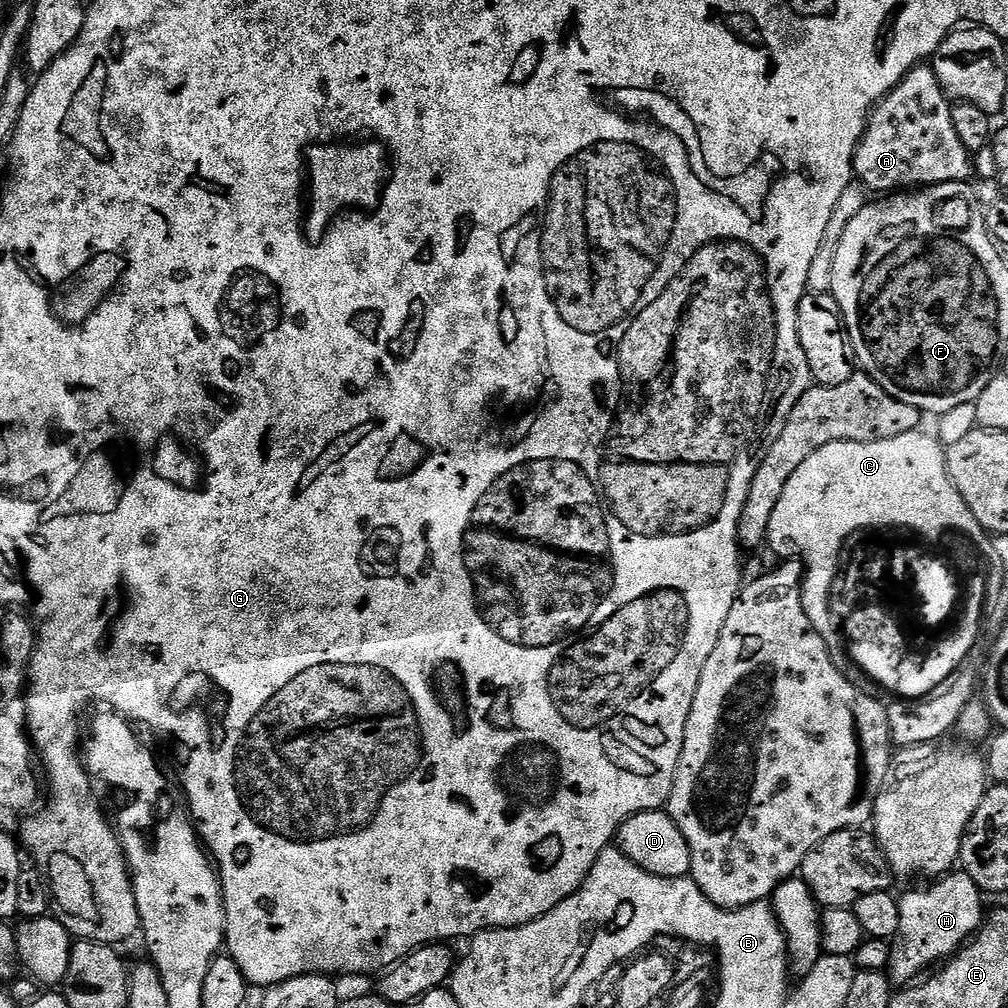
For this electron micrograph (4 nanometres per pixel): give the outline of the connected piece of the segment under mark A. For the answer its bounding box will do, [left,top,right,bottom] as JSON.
[852,63,974,194]

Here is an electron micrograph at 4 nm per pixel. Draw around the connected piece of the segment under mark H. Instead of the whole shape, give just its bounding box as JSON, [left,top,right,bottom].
[886,870,986,985]

